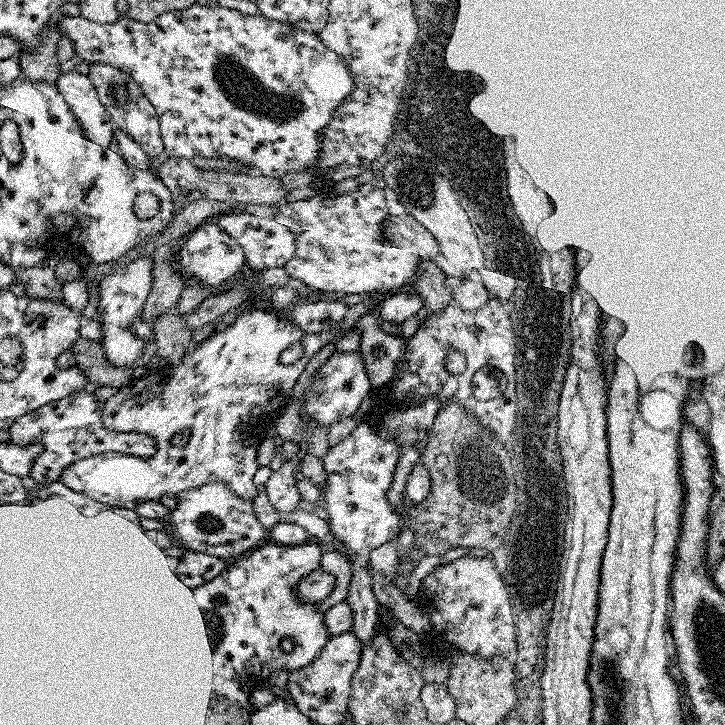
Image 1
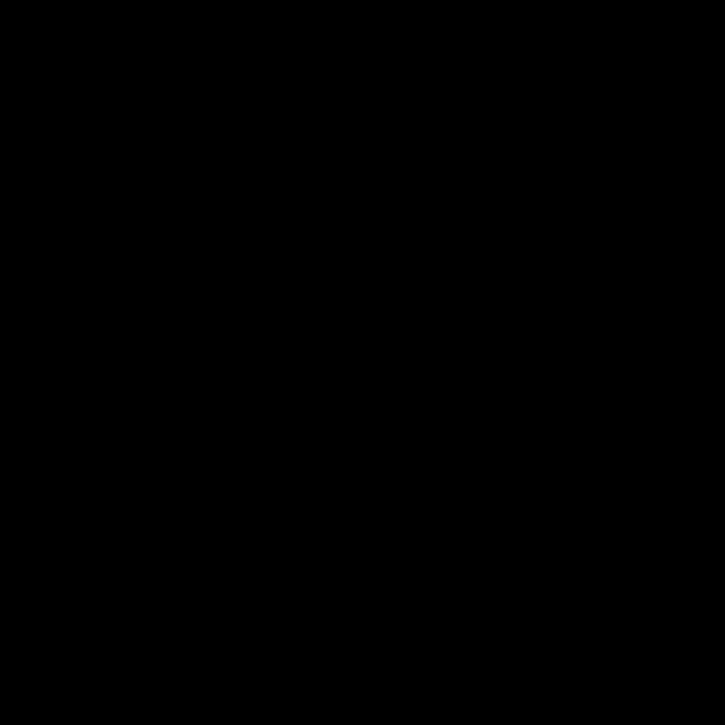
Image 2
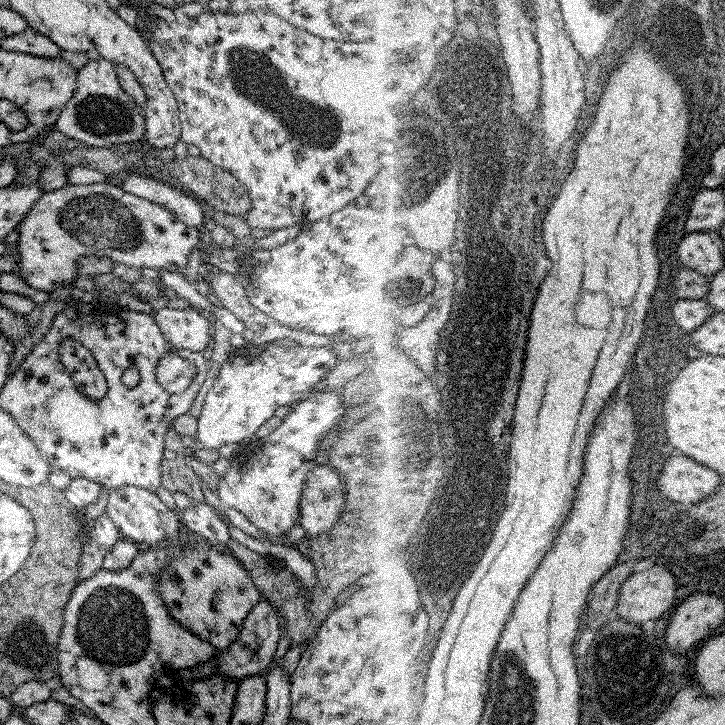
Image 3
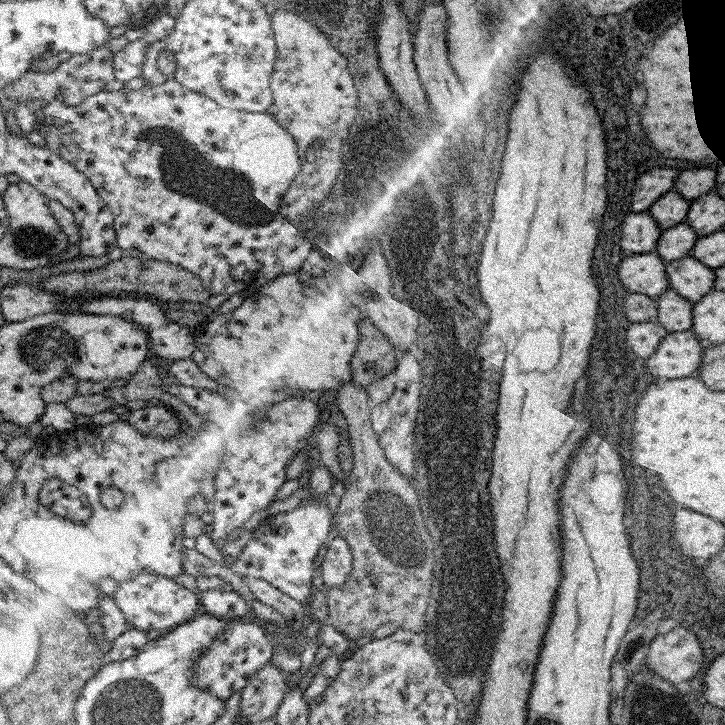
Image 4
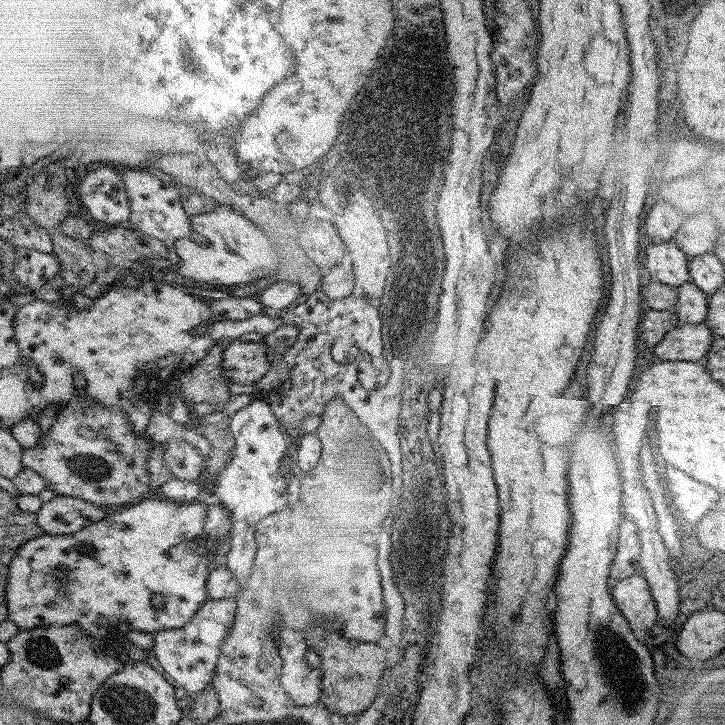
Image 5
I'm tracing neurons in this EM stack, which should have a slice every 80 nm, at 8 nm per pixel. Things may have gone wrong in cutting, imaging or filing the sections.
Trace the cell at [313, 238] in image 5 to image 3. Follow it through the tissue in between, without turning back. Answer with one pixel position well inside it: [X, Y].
[409, 284]

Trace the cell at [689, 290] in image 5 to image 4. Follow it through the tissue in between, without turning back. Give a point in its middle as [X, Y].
[676, 314]

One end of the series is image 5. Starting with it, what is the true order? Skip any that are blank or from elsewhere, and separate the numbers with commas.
5, 1, 4, 3

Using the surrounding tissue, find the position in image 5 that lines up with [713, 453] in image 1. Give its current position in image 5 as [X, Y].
[613, 486]

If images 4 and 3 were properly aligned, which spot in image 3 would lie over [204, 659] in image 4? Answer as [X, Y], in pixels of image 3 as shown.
[193, 589]

